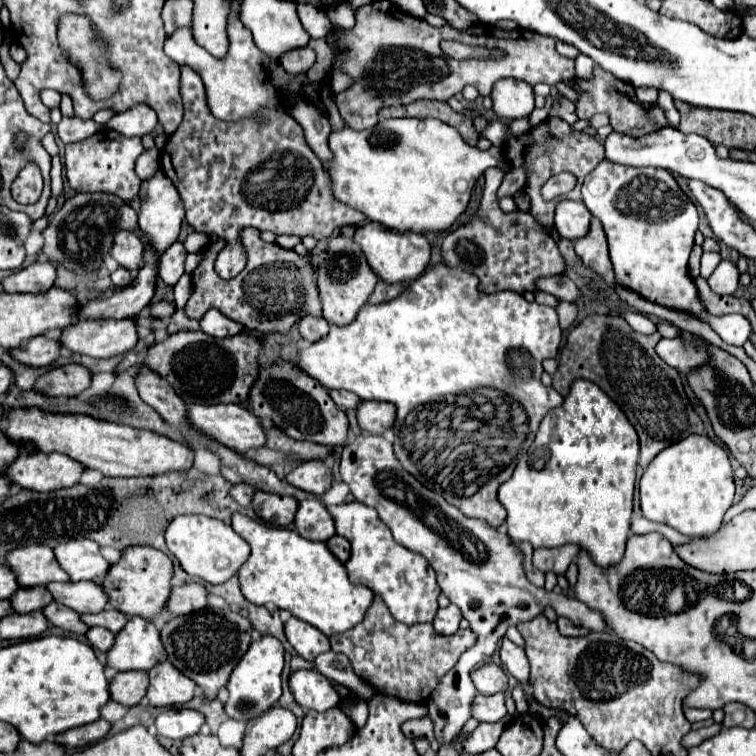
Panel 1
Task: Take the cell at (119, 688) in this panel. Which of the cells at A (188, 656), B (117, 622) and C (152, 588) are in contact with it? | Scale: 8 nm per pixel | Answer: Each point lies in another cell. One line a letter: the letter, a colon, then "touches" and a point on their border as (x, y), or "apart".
A: apart
B: apart
C: apart

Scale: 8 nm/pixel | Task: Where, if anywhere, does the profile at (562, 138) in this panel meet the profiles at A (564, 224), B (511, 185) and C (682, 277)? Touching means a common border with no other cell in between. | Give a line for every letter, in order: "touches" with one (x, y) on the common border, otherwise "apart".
A: touches (554, 214)
B: touches (525, 177)
C: touches (586, 176)

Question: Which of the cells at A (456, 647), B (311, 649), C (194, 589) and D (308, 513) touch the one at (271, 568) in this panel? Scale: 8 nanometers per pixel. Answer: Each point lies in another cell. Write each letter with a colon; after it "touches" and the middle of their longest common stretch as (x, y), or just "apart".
A: touches (357, 623)
B: touches (312, 625)
C: apart
D: touches (306, 538)

